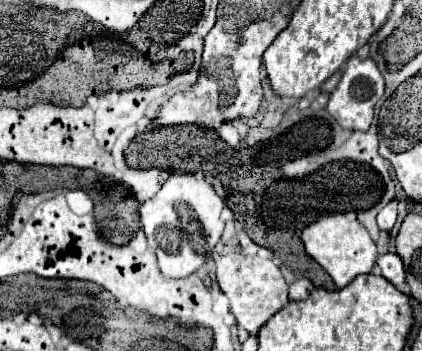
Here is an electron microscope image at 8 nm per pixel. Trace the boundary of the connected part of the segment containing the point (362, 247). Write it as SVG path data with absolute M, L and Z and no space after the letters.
M356 212L334 213L323 216L302 231L302 243L306 253L320 263L338 287L346 287L356 275L370 273L376 263L376 245L368 231L358 223Z

